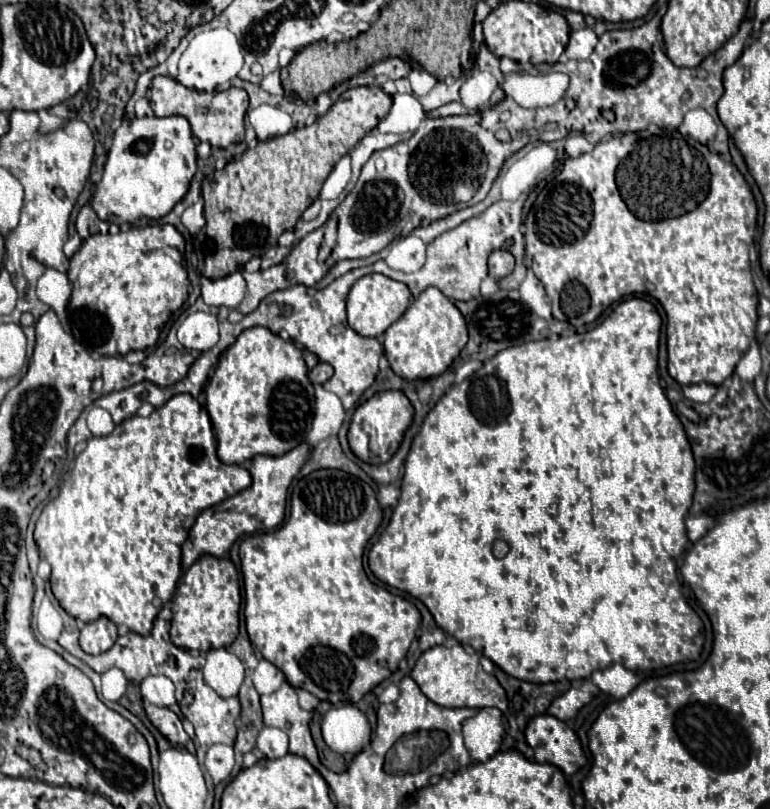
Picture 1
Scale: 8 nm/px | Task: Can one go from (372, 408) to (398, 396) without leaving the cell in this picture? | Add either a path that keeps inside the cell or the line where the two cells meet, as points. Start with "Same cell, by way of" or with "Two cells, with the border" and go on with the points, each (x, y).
Same cell, by way of (385, 405)

